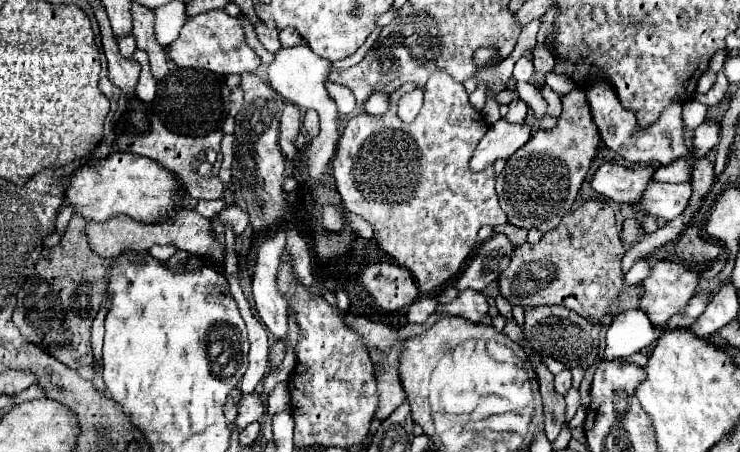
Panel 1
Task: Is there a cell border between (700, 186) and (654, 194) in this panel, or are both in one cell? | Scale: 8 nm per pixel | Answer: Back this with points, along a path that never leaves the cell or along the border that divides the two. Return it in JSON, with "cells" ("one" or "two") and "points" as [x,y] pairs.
{"cells":"two","points":[[682,216],[683,211],[688,207],[692,195],[692,187],[690,183]]}

